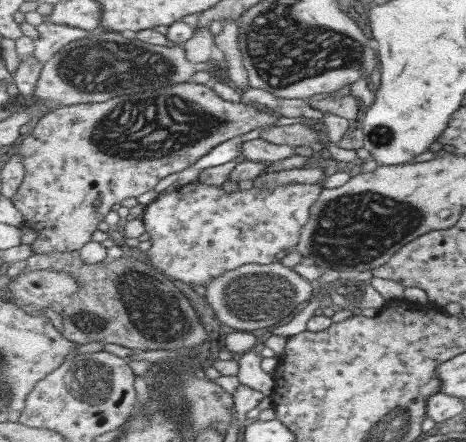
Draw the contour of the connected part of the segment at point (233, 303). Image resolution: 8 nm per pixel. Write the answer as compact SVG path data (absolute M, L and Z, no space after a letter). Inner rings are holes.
M280 262L270 263L268 266L247 264L237 269L225 272L219 277L212 279L205 289L205 299L216 313L217 319L223 324L244 332L251 332L257 339L256 344L247 349L247 352L260 355L261 350L267 347L267 339L273 337L273 328L286 324L308 303L314 302L315 292L318 292L320 283L309 281L296 273L293 268L286 267Z

